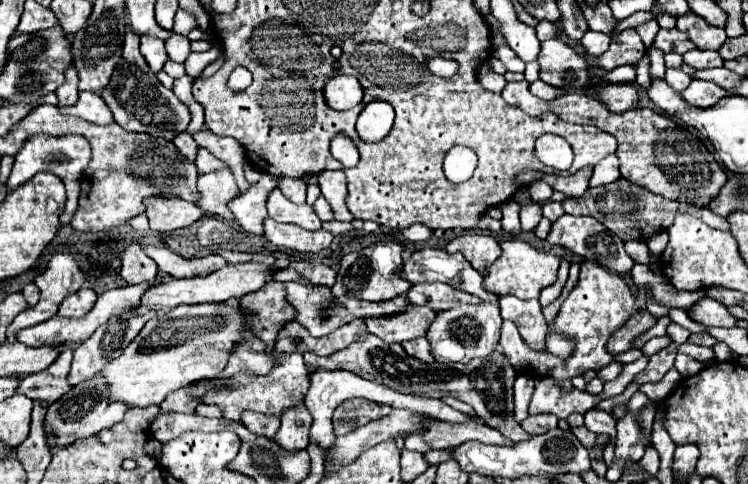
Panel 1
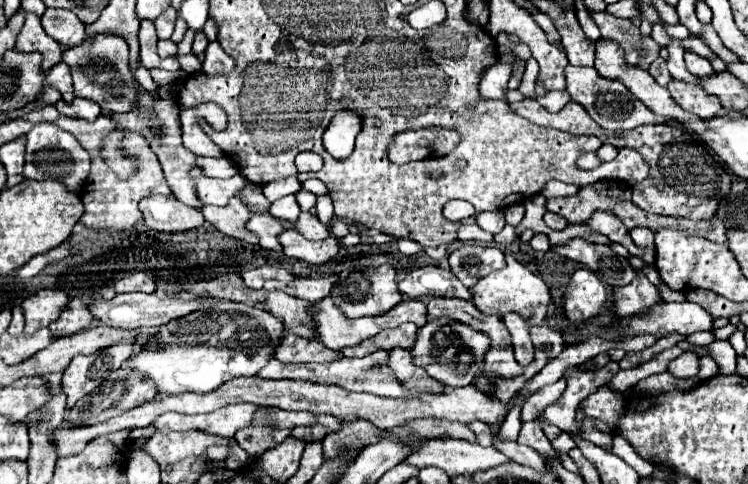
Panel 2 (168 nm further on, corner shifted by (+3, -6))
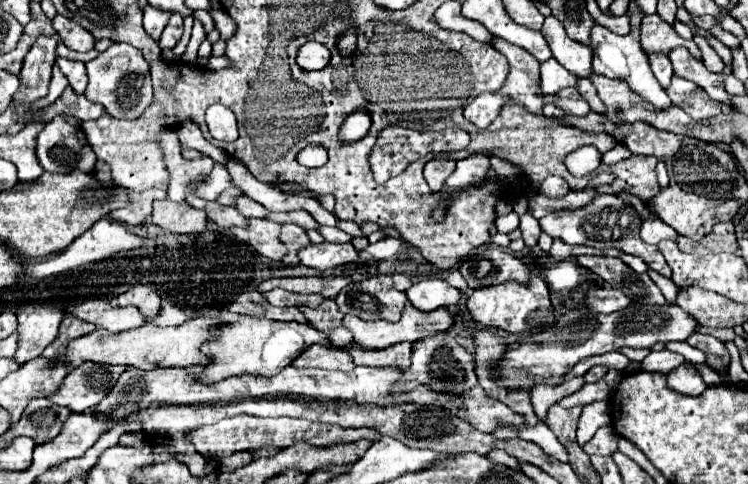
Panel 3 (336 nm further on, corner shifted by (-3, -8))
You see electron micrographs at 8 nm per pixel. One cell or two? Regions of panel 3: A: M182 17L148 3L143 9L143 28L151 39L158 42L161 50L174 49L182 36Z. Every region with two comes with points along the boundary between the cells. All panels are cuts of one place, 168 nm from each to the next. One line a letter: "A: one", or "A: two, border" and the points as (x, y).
A: two, border (172, 13), (163, 27), (157, 41)

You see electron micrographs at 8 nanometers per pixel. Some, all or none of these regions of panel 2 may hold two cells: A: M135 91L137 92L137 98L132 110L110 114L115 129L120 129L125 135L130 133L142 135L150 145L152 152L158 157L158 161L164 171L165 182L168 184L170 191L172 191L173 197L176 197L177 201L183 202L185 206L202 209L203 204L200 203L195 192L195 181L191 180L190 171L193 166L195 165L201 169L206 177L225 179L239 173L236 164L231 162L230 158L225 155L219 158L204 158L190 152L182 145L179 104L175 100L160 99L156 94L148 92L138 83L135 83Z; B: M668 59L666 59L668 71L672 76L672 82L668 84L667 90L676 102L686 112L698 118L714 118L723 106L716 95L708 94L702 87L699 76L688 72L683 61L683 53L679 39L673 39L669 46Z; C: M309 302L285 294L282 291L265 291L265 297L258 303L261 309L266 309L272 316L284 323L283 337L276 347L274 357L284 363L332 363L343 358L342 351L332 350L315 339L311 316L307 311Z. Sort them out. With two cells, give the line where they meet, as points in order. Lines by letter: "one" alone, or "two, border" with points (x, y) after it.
A: one
B: two, border (672, 79), (680, 79), (701, 87)
C: two, border (283, 335), (293, 332), (314, 339)

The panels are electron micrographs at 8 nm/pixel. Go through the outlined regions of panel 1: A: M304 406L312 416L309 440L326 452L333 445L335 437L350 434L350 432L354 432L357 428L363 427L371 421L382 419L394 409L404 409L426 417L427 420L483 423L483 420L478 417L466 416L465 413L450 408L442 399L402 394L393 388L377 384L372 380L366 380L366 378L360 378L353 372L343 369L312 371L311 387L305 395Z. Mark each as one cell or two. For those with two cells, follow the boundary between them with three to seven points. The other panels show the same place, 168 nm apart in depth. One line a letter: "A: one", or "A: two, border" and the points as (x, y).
A: two, border (393, 409), (385, 403), (362, 397), (345, 399), (333, 411), (331, 417), (335, 436)

